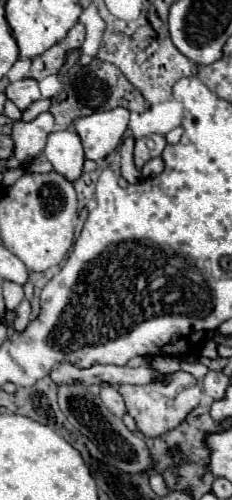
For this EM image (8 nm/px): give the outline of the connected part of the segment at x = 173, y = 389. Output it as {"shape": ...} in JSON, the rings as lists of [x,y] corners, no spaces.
{"shape":[[[184,371],[166,375],[162,381],[150,385],[120,385],[118,391],[124,397],[128,415],[134,417],[138,431],[146,437],[160,437],[176,429],[198,407],[202,397],[200,381],[196,381],[190,373]]]}

